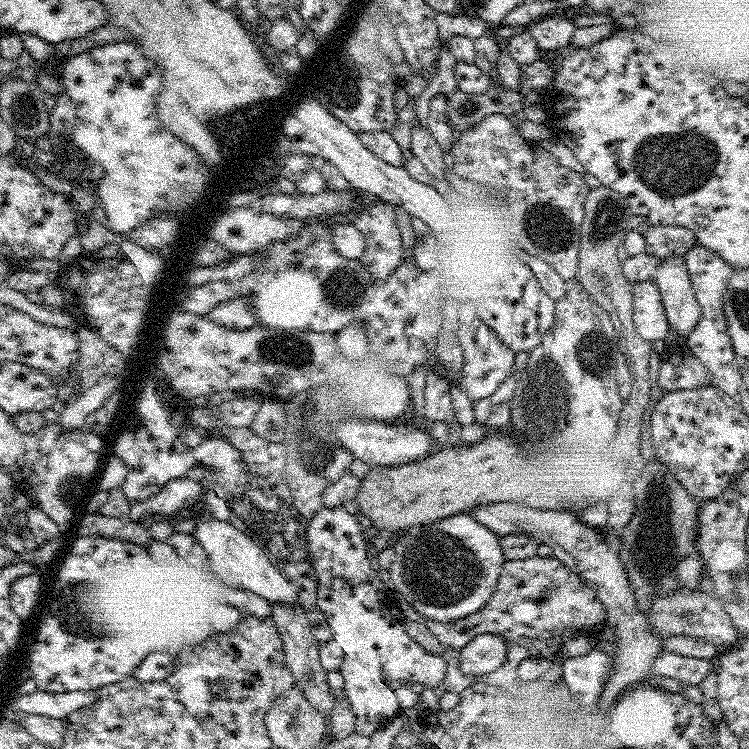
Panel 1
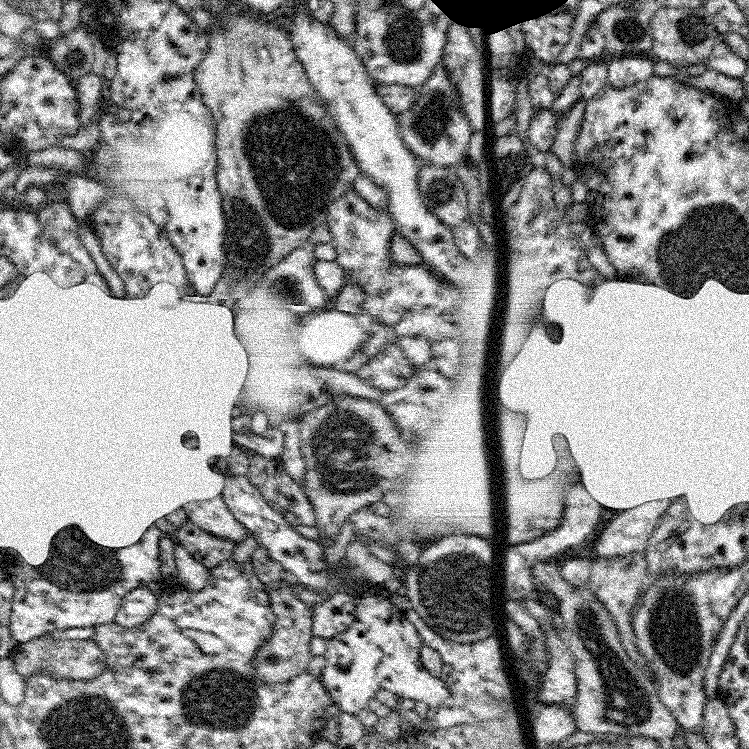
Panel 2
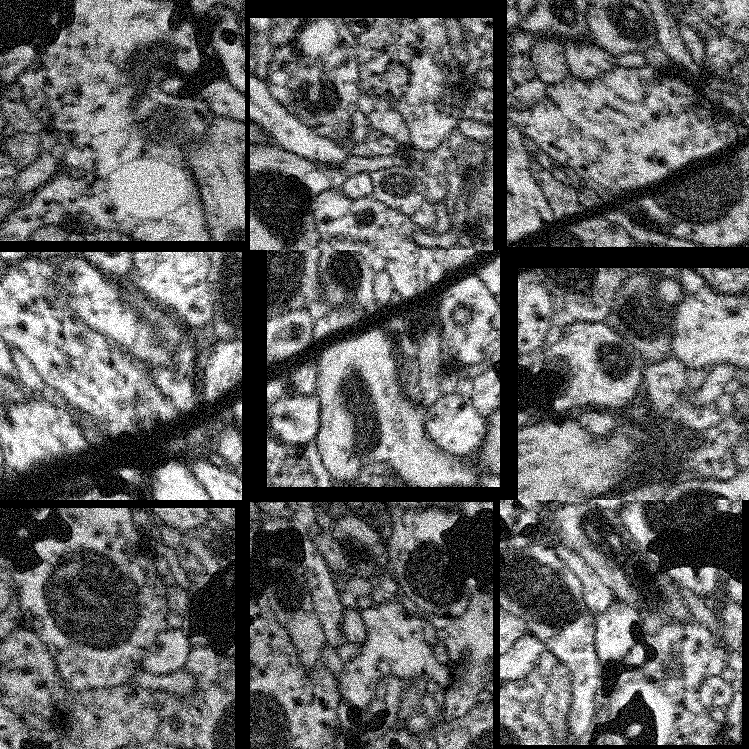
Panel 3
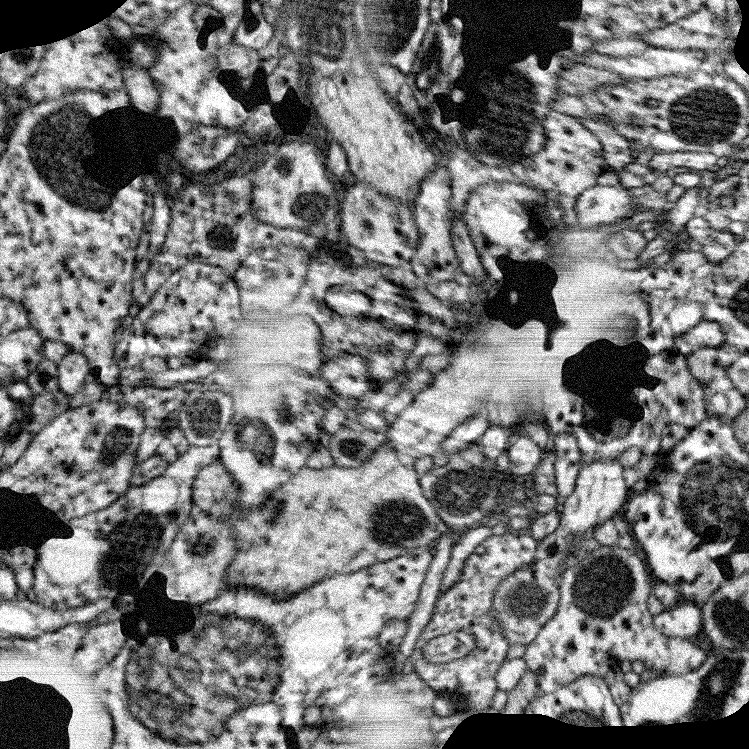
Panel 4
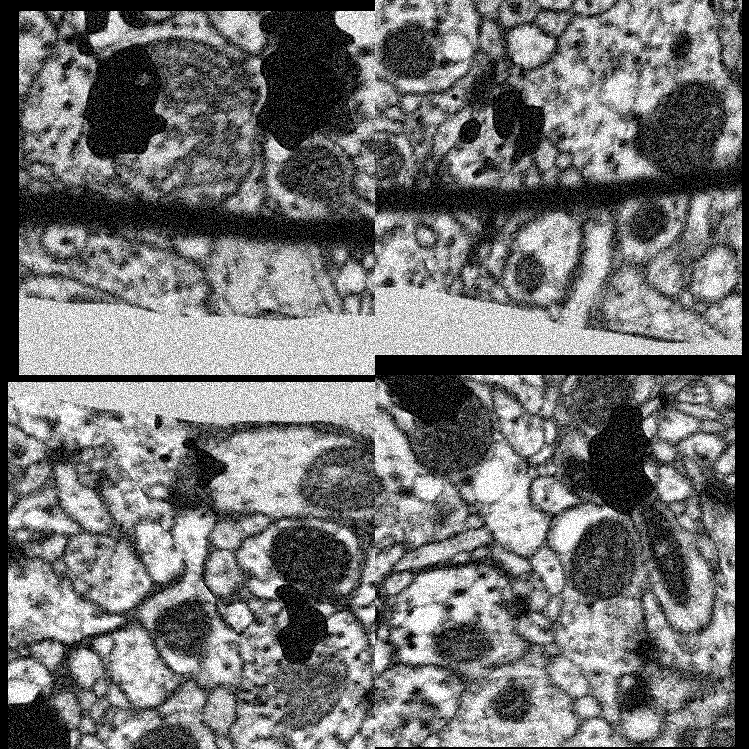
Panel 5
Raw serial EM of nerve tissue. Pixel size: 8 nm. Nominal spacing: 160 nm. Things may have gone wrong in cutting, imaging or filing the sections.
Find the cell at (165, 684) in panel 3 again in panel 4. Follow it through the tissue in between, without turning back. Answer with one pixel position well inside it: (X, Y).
(747, 373)

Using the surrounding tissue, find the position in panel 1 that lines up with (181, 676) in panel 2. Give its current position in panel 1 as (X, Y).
(225, 738)

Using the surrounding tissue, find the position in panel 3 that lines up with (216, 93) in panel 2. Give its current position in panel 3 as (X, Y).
(172, 135)

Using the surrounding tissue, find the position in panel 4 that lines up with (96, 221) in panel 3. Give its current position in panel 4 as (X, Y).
(366, 661)

